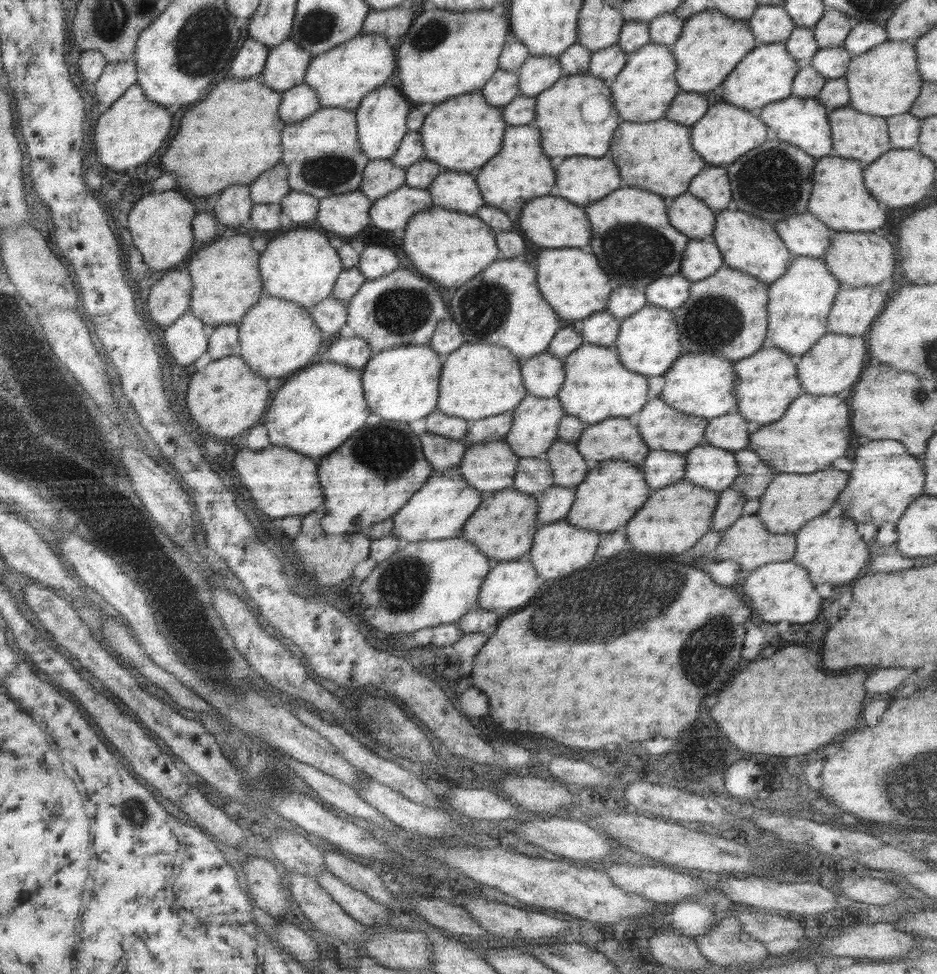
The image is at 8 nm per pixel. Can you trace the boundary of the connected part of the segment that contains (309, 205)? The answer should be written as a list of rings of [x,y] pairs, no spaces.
[[[290,191],[280,202],[284,220],[292,220],[296,224],[310,222],[317,217],[319,198],[311,194]]]

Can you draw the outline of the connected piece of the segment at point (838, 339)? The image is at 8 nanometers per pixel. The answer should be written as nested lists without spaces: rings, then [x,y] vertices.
[[[826,333],[808,352],[796,359],[796,375],[806,394],[814,396],[834,396],[850,394],[854,384],[864,371],[864,361],[868,359],[869,348],[863,336]]]

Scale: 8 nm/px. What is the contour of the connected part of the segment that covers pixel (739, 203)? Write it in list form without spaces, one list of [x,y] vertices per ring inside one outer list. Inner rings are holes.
[[[774,138],[767,139],[725,167],[726,170],[730,168],[727,173],[732,191],[732,208],[749,212],[771,224],[808,213],[816,161],[800,147]]]

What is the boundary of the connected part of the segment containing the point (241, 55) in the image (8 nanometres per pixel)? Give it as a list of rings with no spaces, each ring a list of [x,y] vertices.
[[[246,39],[227,71],[234,79],[258,78],[263,71],[271,47],[254,39]]]

